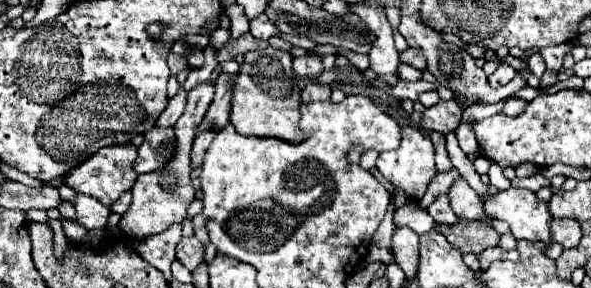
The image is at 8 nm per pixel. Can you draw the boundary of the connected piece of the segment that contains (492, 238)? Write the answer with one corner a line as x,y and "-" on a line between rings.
459,220
455,226
435,225
439,232
445,234
445,238
463,254
479,254
487,246
497,246
499,234
487,224
487,222
469,222

